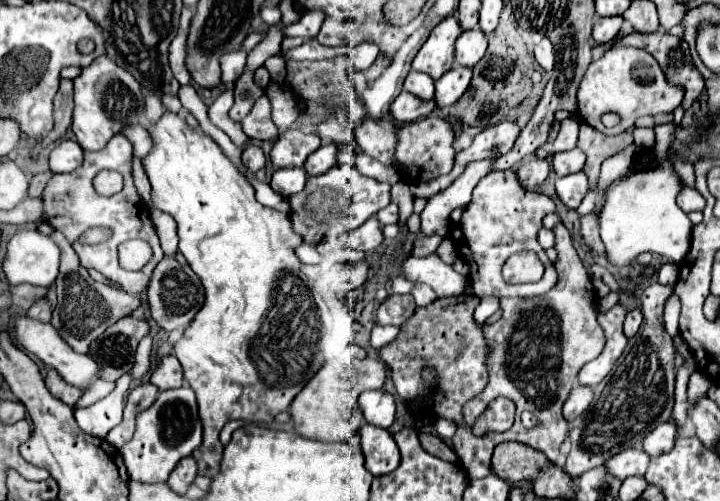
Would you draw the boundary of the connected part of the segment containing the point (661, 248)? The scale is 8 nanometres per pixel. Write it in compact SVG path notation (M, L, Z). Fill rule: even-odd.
M662 160L648 170L634 168L608 188L606 206L600 214L600 236L606 246L606 258L616 268L630 266L640 254L652 252L680 264L690 248L692 222L676 204L680 180L670 160Z

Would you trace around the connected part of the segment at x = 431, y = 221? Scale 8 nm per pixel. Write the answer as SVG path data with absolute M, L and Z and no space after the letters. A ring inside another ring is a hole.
M492 158L486 160L478 160L468 164L468 168L464 170L464 174L452 182L450 188L446 188L444 192L430 196L426 208L422 210L422 232L424 234L448 234L448 228L444 230L444 226L448 226L448 218L452 214L452 210L466 206L472 198L472 190L474 186L490 172L492 166Z

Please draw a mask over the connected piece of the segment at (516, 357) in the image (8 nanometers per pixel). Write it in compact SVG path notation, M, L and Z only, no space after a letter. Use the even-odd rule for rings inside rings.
M556 224L554 226L554 236L556 236L554 248L558 252L558 258L554 262L556 272L558 272L556 286L548 294L536 296L536 298L500 298L502 318L498 322L494 322L492 326L484 326L484 330L482 330L484 338L488 342L488 350L490 350L488 358L486 358L490 380L488 380L488 386L476 398L472 398L470 402L464 404L464 410L462 410L464 422L462 422L462 426L456 428L456 434L452 438L454 452L458 454L464 470L468 472L468 476L472 480L492 474L492 464L490 464L492 462L492 450L500 442L514 440L514 442L528 444L528 446L544 452L546 456L558 456L558 448L564 442L564 438L568 436L568 422L562 418L562 404L566 402L580 368L586 362L594 360L606 344L604 330L596 320L596 316L598 316L596 314L596 292L594 292L590 276L586 274L586 268L582 266L576 250L572 246L570 232L566 230L564 224ZM498 396L506 396L506 398L514 400L514 404L516 404L514 426L508 432L492 432L492 434L484 434L484 436L474 436L472 434L474 420L486 410L488 402L492 402ZM522 410L530 410L538 418L538 424L534 428L524 428L522 426L522 422L520 422L520 412Z

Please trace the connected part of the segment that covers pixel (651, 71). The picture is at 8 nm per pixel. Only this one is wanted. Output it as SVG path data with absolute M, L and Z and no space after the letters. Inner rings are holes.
M612 46L602 58L592 62L584 74L584 80L578 88L578 112L586 124L594 126L596 130L614 136L634 128L634 120L640 116L664 114L678 108L682 102L684 90L682 86L674 86L666 80L664 72L660 70L654 56L640 48L628 46ZM616 112L622 116L622 122L614 128L606 128L602 124L602 114Z

